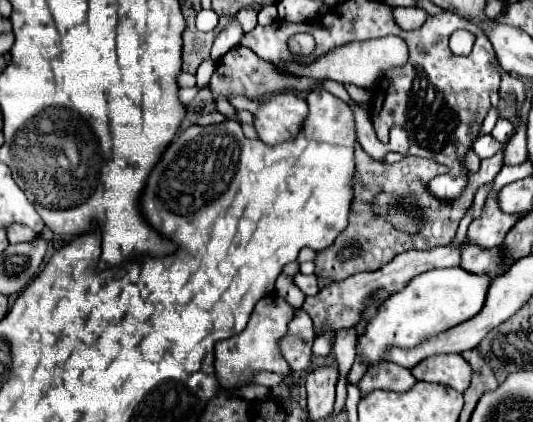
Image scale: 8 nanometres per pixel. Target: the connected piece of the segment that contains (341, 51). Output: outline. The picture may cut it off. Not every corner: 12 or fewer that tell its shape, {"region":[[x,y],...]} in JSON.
{"region":[[399,36],[335,48],[293,76],[373,88],[383,70],[407,62]]}

